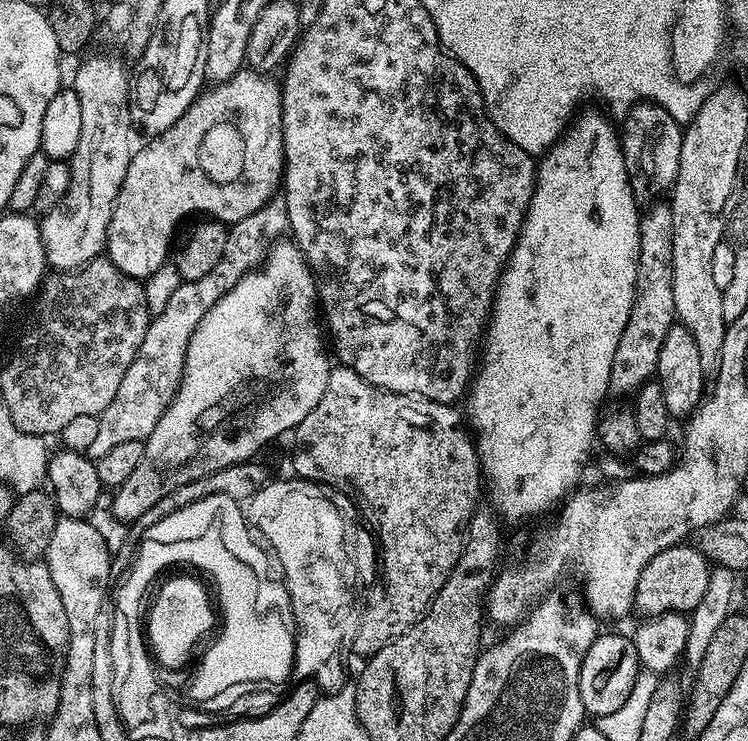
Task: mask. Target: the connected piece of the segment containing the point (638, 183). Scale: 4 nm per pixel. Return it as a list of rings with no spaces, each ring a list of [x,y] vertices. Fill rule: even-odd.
[[[637,102],[623,113],[624,128],[619,129],[620,149],[626,162],[628,181],[637,201],[651,201],[659,192],[667,193],[678,174],[682,158],[684,128],[661,104]]]

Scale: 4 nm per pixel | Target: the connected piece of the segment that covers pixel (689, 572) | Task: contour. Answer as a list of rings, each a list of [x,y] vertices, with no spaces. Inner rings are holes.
[[[688,542],[678,543],[673,548],[654,554],[654,558],[646,562],[638,578],[636,593],[632,598],[635,611],[640,611],[644,618],[667,612],[691,613],[698,602],[702,602],[702,594],[706,594],[709,571],[708,557],[703,556],[699,548]]]

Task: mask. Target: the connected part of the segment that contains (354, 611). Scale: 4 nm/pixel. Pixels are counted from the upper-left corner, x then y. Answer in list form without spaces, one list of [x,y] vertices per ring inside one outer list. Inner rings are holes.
[[[269,479],[264,488],[247,501],[246,516],[251,527],[261,537],[264,535],[268,539],[267,547],[278,568],[280,563],[280,568],[284,571],[283,583],[292,599],[292,619],[296,635],[295,675],[300,680],[315,680],[320,685],[321,693],[327,694],[346,686],[347,680],[344,679],[348,672],[344,669],[344,655],[349,655],[352,636],[358,630],[362,611],[356,580],[368,580],[375,572],[377,575],[378,544],[369,525],[355,507],[328,508],[328,500],[324,496],[333,495],[334,489],[330,485],[319,484],[317,480],[291,479]]]

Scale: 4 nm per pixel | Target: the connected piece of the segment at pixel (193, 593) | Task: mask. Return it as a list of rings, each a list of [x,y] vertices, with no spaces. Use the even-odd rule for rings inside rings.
[[[174,578],[163,581],[146,618],[146,635],[151,653],[161,667],[180,666],[191,661],[196,644],[207,634],[216,615],[212,598],[201,581]],[[211,600],[211,604],[210,604]],[[213,608],[213,610],[212,610]]]

